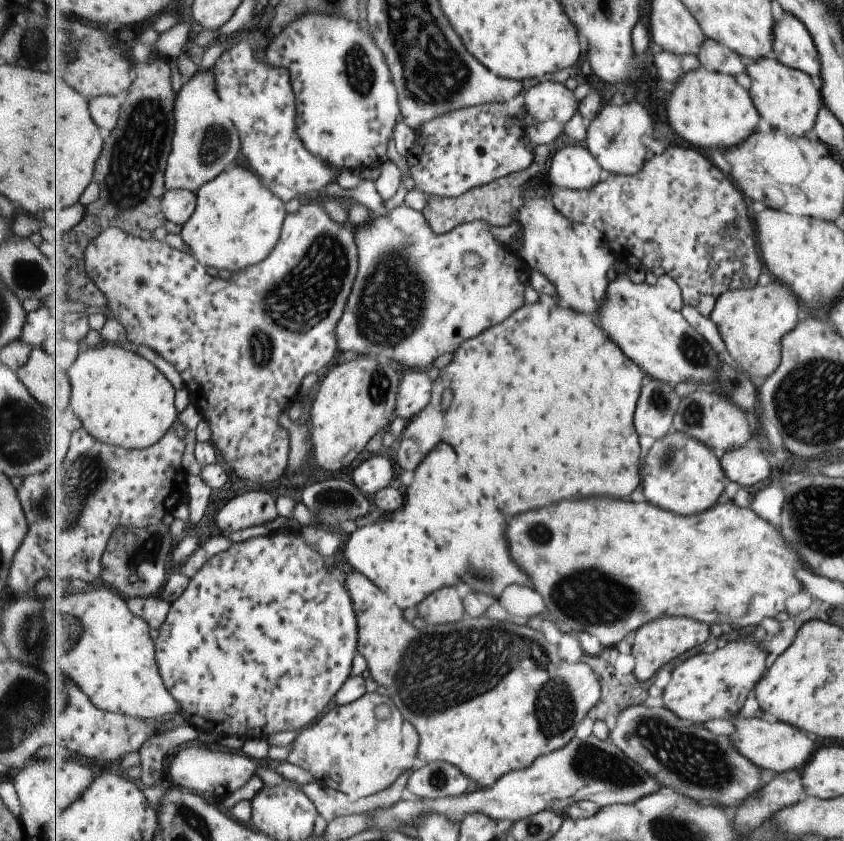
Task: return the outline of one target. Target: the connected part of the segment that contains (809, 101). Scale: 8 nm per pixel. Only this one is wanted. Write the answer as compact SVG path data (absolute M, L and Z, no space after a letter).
M772 58L748 61L746 72L752 84L749 92L763 120L767 120L787 136L803 136L813 130L821 98L819 92L813 88L811 75Z

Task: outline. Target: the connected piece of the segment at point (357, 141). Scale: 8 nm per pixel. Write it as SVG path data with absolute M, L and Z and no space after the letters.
M305 14L297 22L276 35L266 49L266 58L273 66L289 68L296 94L296 116L299 134L305 146L318 157L338 169L362 170L381 167L389 161L389 142L397 122L402 120L401 101L385 54L377 48L367 28L355 26L345 16Z

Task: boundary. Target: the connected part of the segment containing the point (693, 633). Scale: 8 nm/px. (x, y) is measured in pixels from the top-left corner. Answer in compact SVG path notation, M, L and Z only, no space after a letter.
M661 618L655 620L653 624L647 624L641 628L641 632L635 636L631 654L635 658L635 676L641 682L647 682L655 677L657 670L675 658L679 658L683 652L689 652L690 648L695 648L697 644L703 644L709 638L709 626L687 620L687 618Z

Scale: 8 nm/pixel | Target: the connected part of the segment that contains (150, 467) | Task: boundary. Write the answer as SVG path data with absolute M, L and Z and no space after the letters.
M77 428L65 468L45 468L41 480L39 474L23 478L17 498L28 532L13 553L6 590L19 596L29 594L33 584L43 578L99 580L105 551L117 532L129 526L160 523L167 512L187 498L183 448L183 439L177 438L173 429L151 448L131 450L97 440L87 429Z

